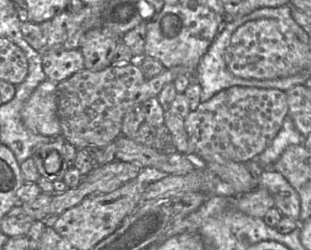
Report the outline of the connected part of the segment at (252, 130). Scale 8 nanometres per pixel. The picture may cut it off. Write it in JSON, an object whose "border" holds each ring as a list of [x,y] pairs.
{"border":[[[234,86],[216,93],[206,102],[190,111],[185,118],[185,129],[191,141],[195,162],[199,163],[204,157],[220,155],[235,162],[247,163],[263,152],[280,131],[284,119],[288,115],[286,92],[279,89],[263,89],[256,87]]]}

